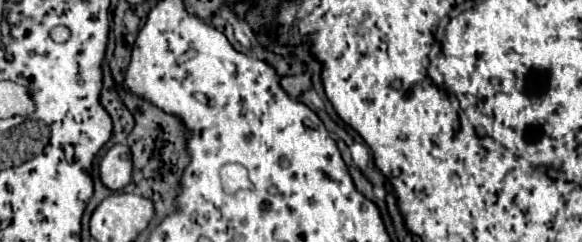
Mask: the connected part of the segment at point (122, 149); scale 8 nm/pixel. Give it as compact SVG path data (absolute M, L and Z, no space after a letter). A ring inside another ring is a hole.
M114 145L100 161L100 177L102 183L120 191L132 181L132 153L128 145Z

